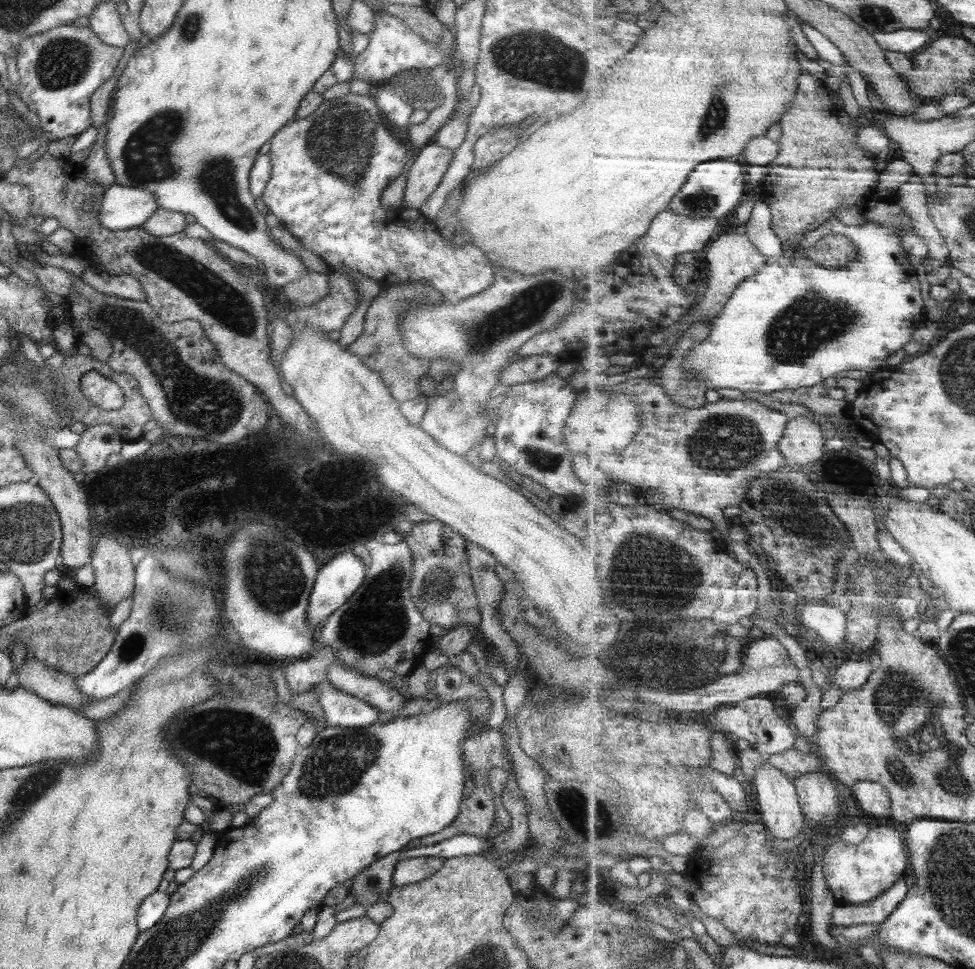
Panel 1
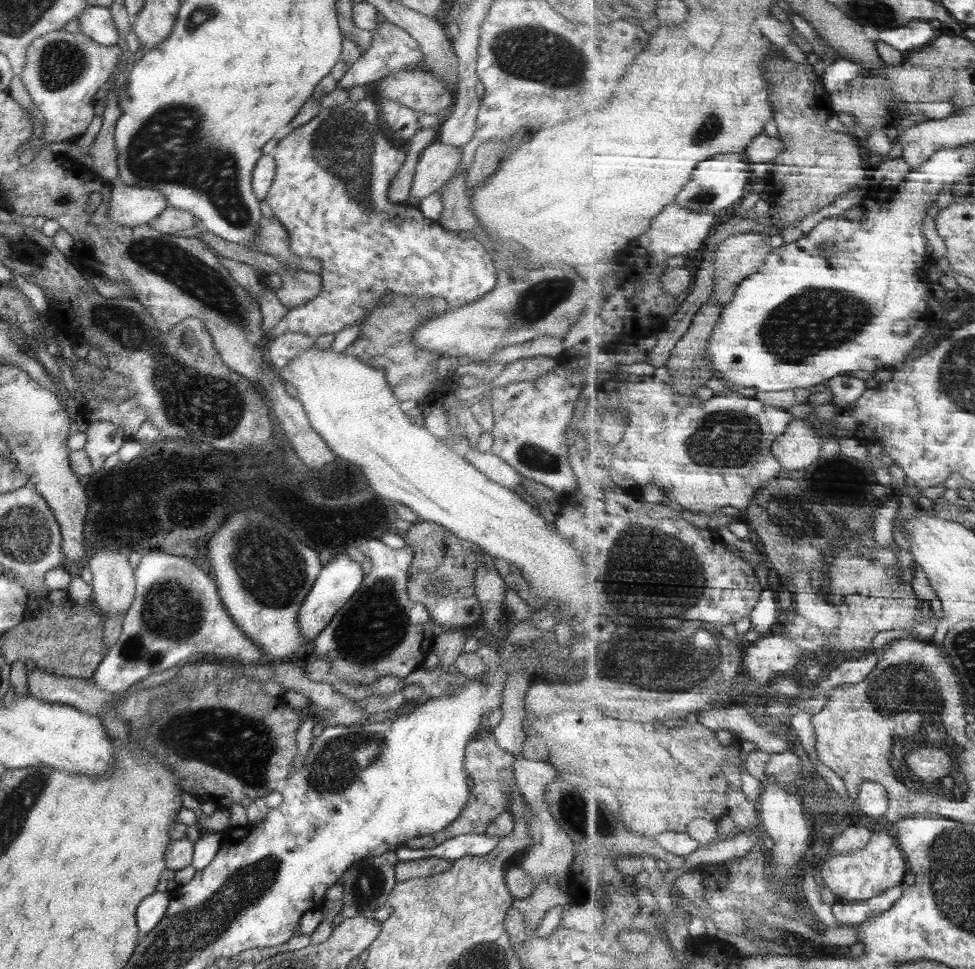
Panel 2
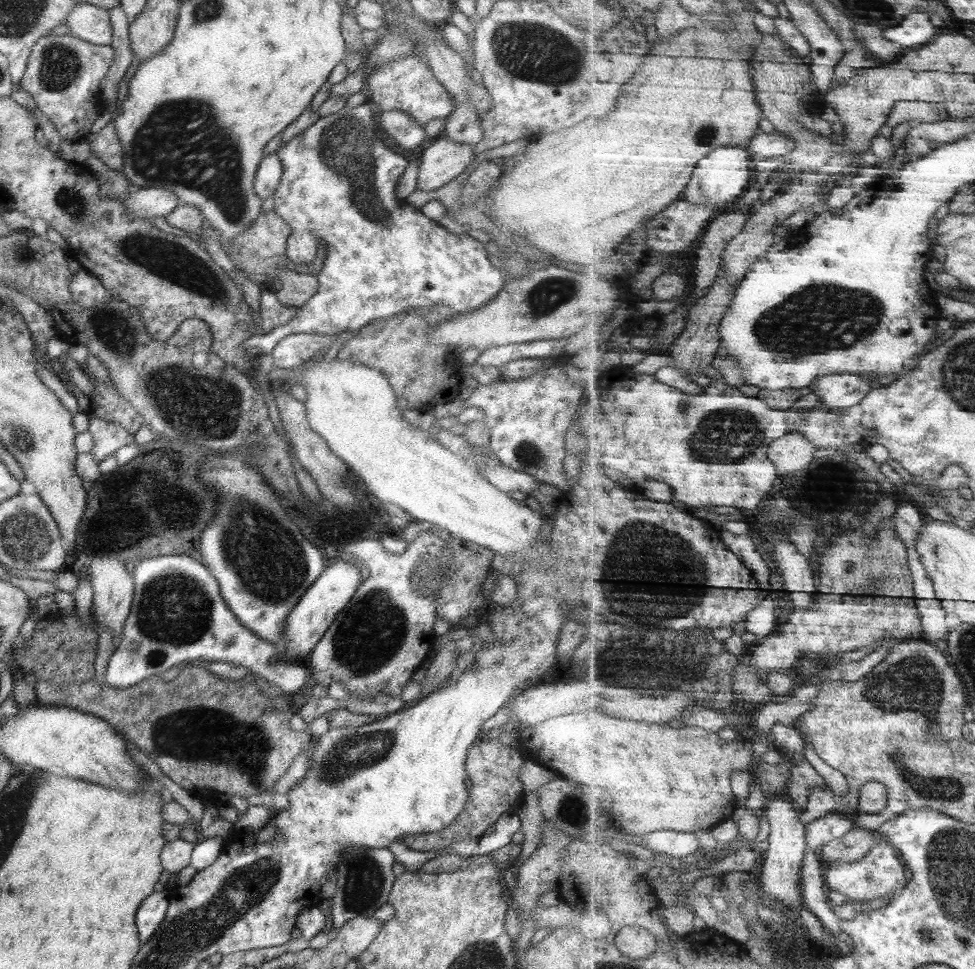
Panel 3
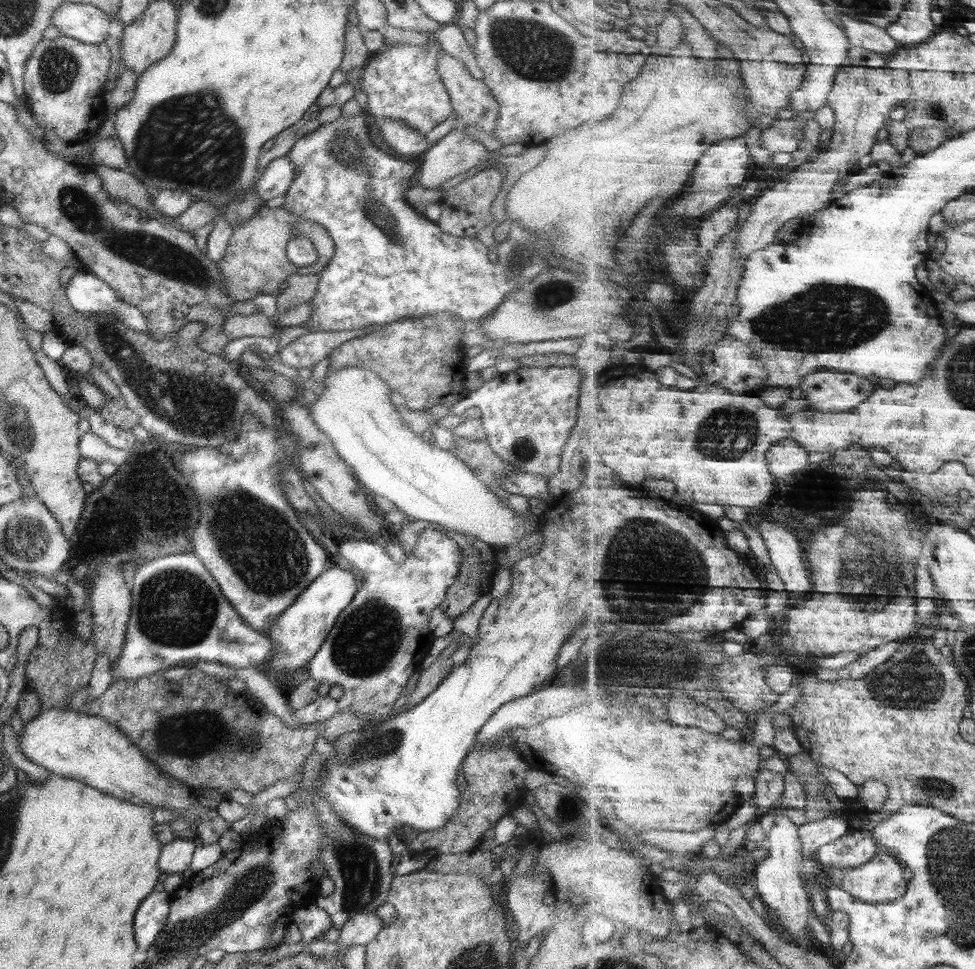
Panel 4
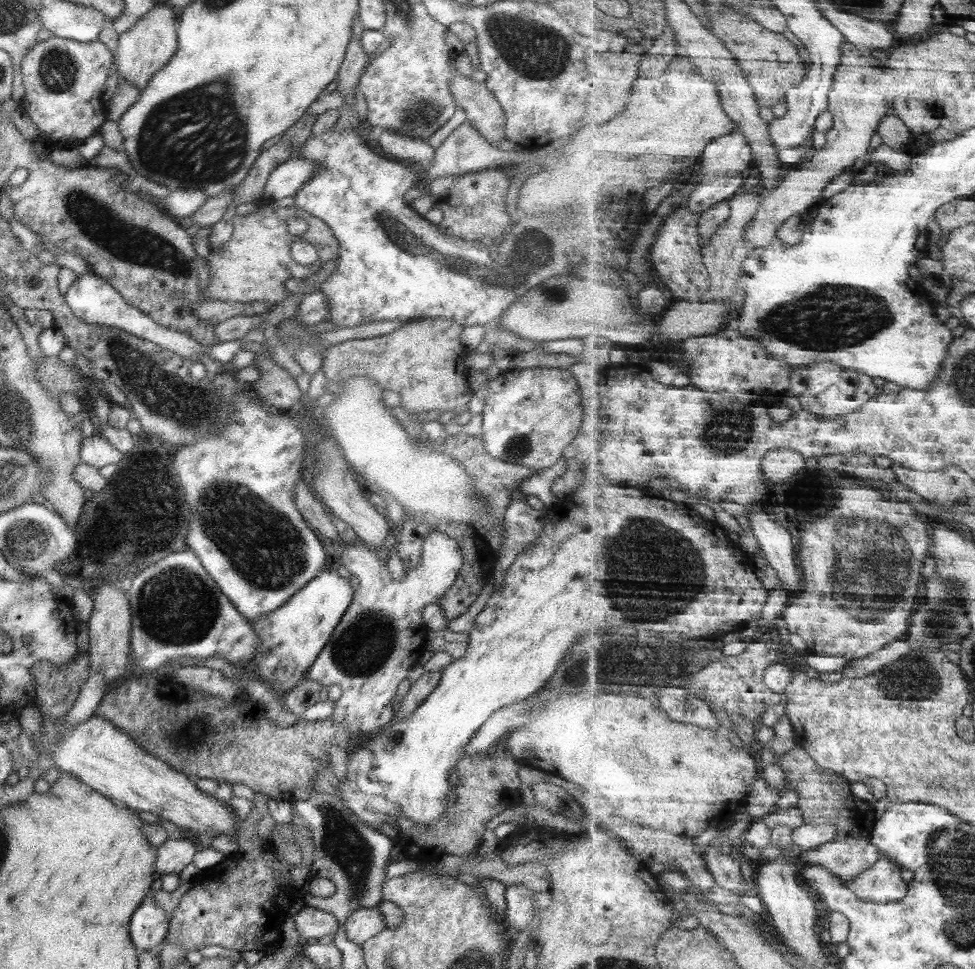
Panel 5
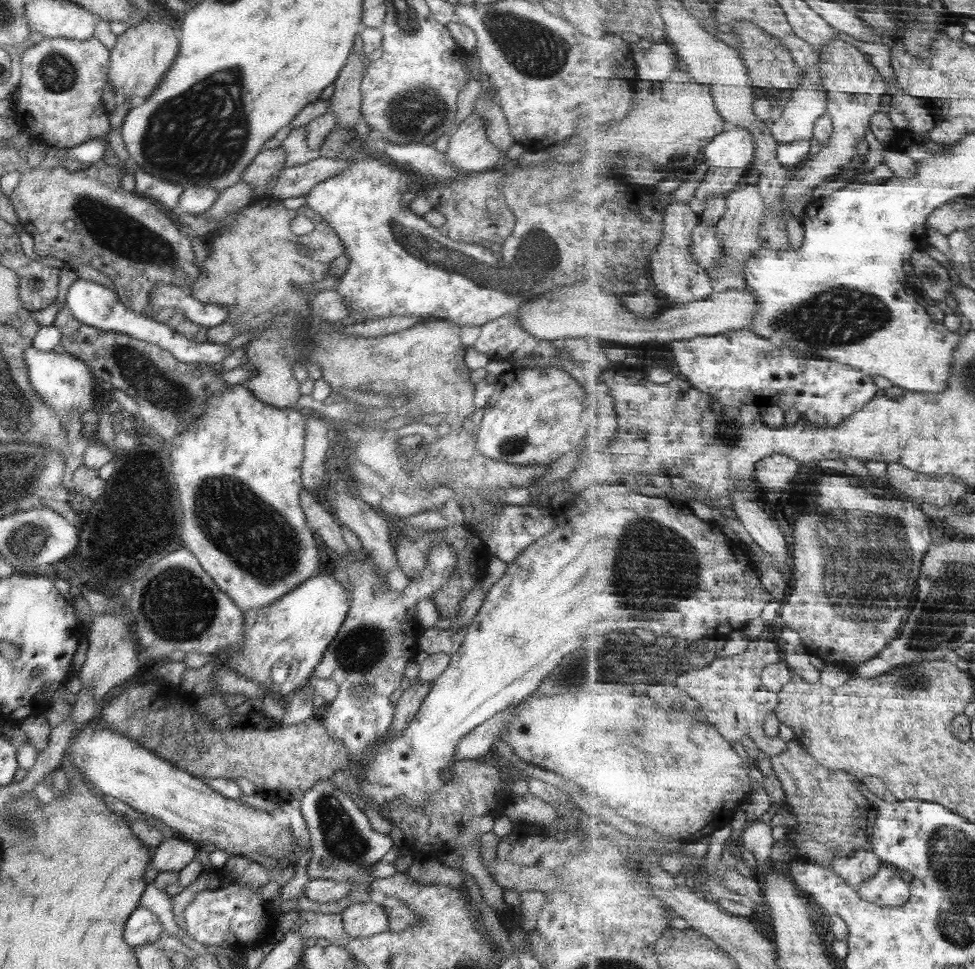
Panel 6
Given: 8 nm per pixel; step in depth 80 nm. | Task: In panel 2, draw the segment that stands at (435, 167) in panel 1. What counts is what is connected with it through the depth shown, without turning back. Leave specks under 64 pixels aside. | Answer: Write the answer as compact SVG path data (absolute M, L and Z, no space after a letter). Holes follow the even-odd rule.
M439 141L424 148L415 165L410 197L419 202L448 182L461 162L461 151L460 148Z

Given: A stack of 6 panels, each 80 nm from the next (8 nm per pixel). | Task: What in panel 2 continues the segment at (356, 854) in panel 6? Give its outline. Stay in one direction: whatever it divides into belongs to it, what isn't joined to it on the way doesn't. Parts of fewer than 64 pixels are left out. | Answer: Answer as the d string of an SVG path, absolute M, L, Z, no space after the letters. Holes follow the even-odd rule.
M383 851L380 855L361 858L344 870L339 884L341 885L341 912L338 914L343 919L353 916L361 916L372 919L373 911L384 906L386 896L393 888L396 878L394 877L394 866L398 863L394 851Z

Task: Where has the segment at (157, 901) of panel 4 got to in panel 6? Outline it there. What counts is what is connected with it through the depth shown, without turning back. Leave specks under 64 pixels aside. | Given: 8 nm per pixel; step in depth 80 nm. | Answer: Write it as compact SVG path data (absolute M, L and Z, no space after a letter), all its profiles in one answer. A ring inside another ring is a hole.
M138 907L131 911L123 930L125 944L136 947L145 943L157 942L161 924L151 911Z

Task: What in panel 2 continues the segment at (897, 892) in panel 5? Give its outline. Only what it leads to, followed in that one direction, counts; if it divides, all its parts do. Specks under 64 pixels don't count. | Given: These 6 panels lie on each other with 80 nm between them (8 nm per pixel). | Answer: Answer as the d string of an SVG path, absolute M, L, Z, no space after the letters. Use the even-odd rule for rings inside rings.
M887 830L873 832L867 847L854 850L849 854L831 854L821 866L822 883L834 892L839 901L852 903L859 900L870 900L880 896L894 886L904 885L907 876L907 859L899 847L897 838Z

